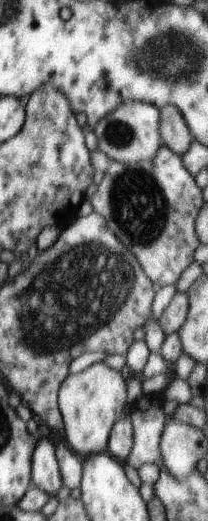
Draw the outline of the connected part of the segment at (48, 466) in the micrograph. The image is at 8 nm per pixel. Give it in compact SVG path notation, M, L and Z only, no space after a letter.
M43 437L34 454L33 484L47 493L51 498L57 499L62 481L61 471L56 457L55 447Z

